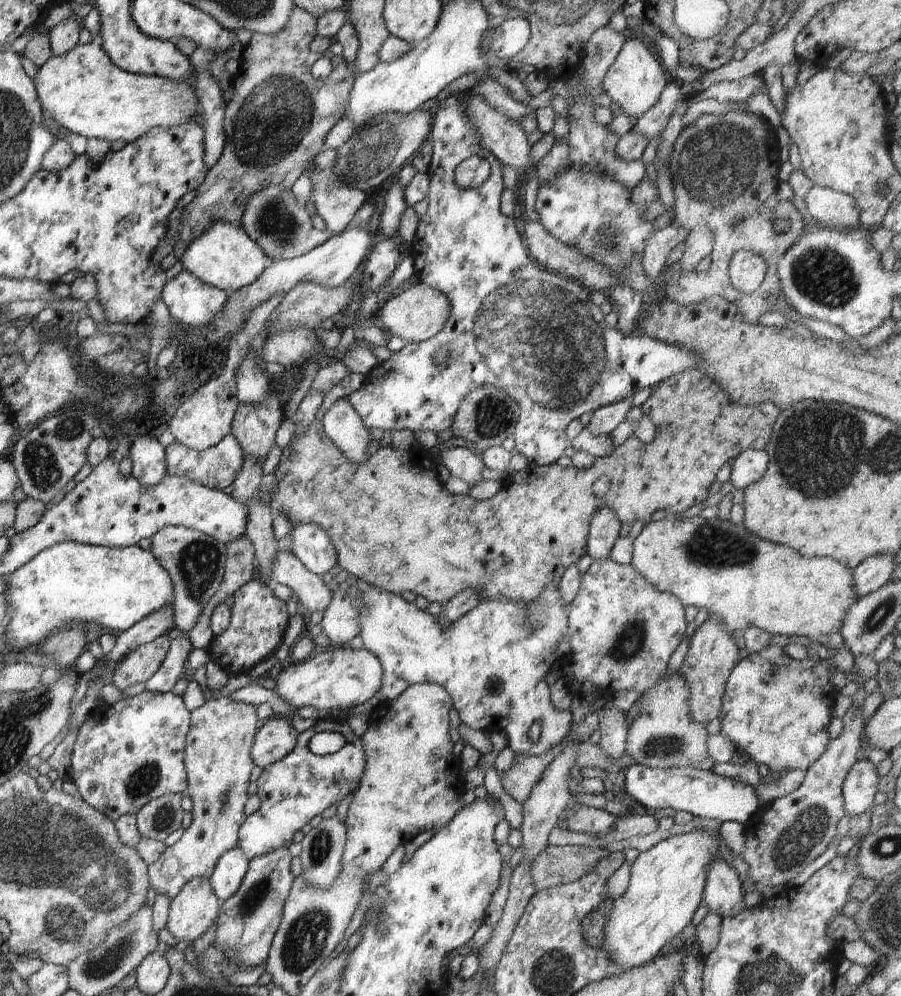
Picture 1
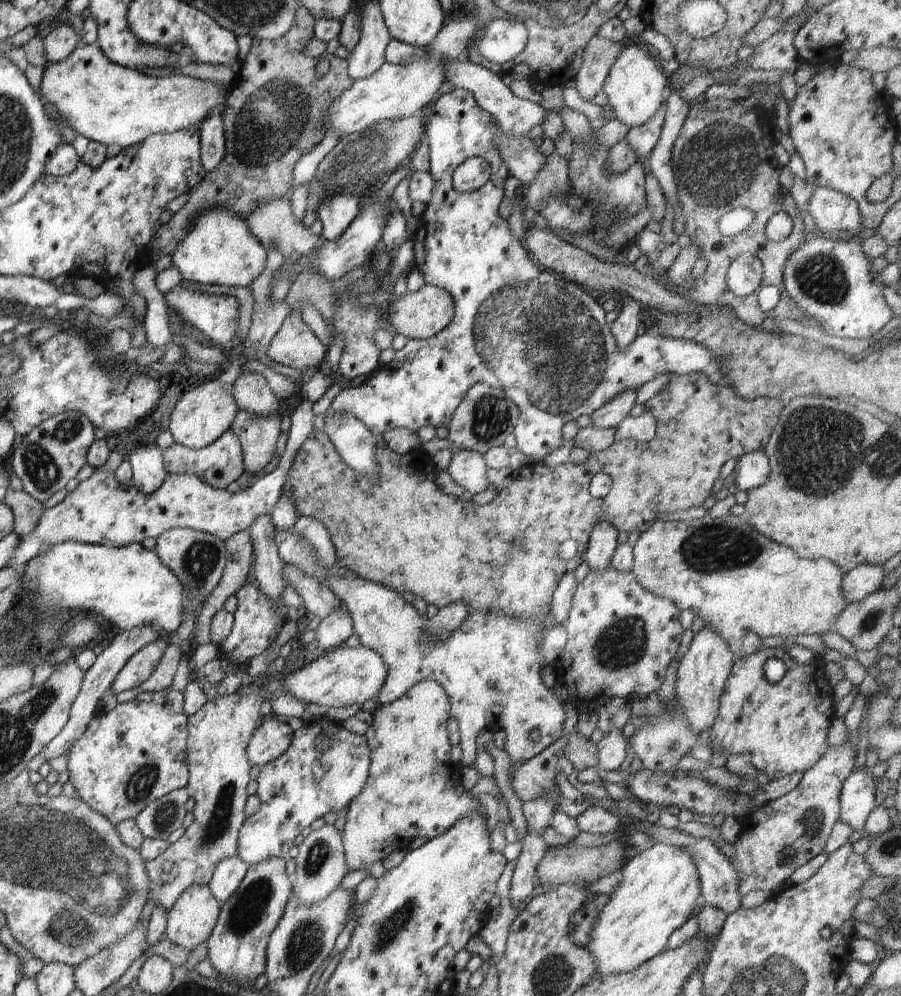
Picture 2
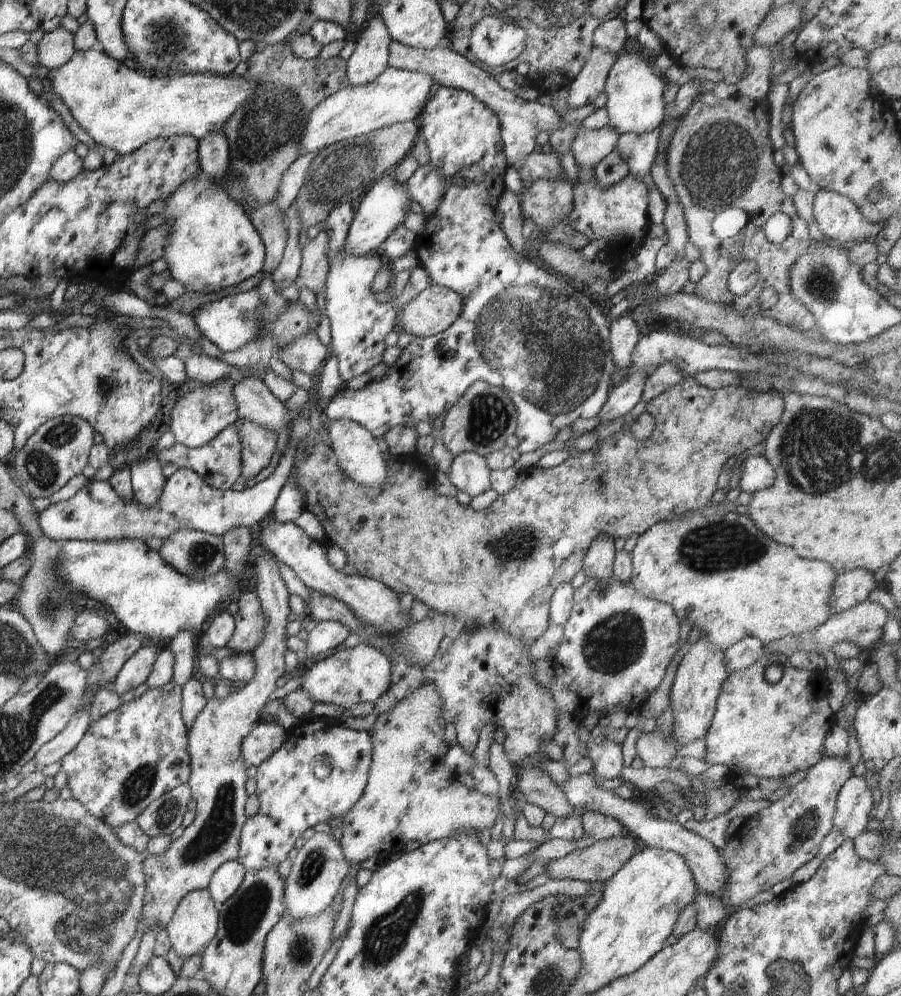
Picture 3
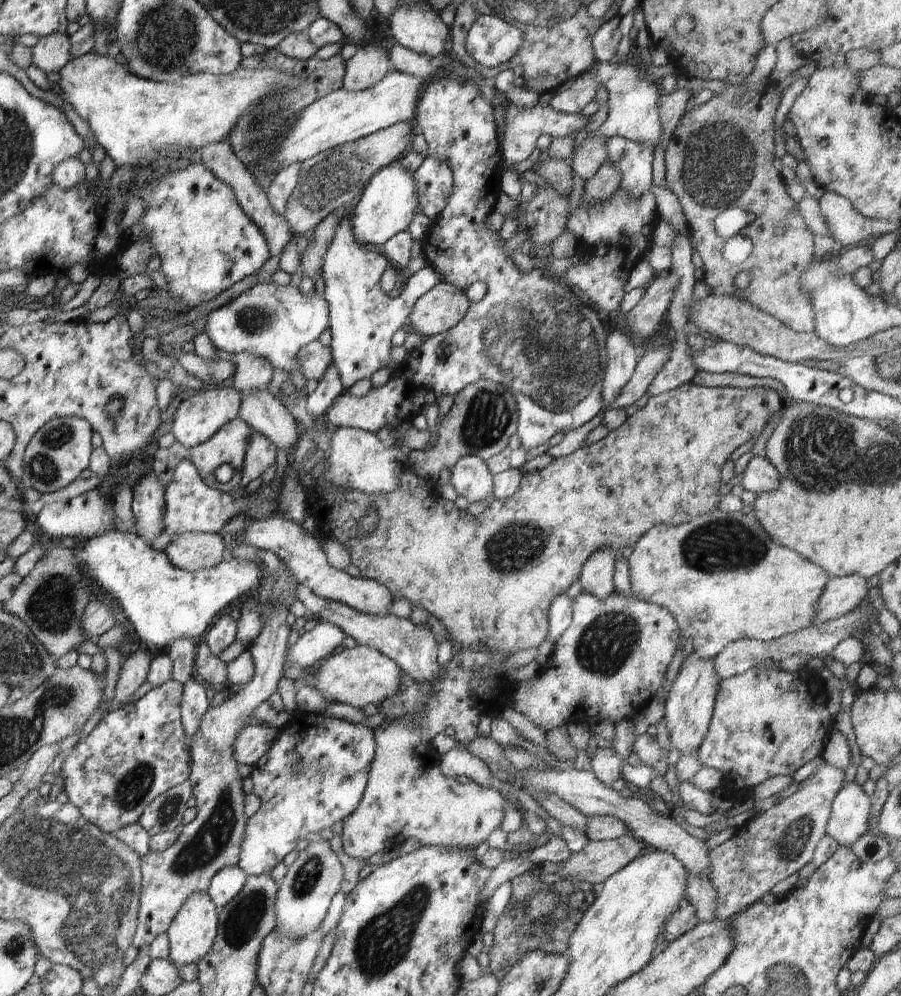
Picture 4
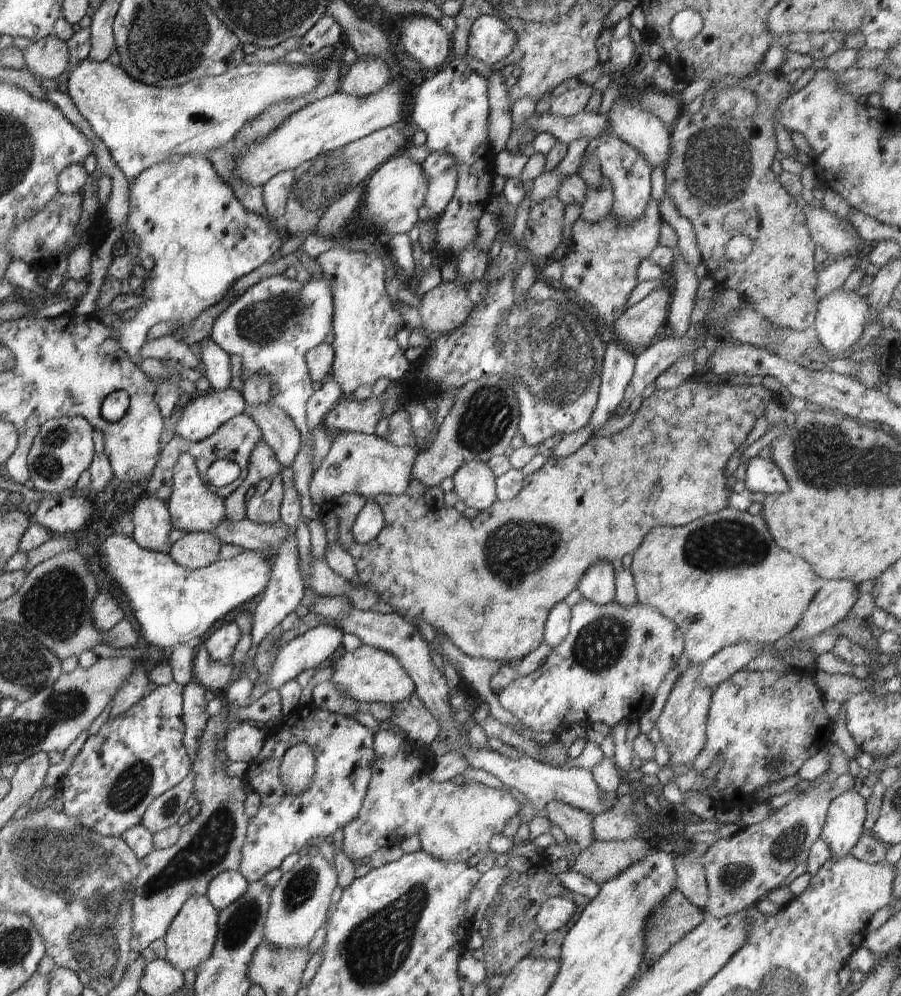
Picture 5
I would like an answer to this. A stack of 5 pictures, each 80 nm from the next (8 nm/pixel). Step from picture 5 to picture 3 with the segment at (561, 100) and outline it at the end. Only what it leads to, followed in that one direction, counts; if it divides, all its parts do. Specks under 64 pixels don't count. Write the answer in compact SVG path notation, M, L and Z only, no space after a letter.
M593 46L585 58L582 70L569 84L568 105L580 108L592 104L597 96L605 92L605 80L617 56L610 51Z

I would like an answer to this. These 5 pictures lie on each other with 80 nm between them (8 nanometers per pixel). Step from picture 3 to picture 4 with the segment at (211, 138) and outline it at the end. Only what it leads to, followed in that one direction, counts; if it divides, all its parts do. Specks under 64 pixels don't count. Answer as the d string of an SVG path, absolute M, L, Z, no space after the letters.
M227 138L218 142L207 144L198 150L198 162L201 162L207 169L212 171L212 174L225 182L234 191L235 197L239 202L240 208L252 219L252 222L259 226L264 238L269 246L270 257L281 256L282 250L289 244L292 238L292 230L289 227L288 221L284 215L278 214L270 204L267 194L261 186L251 177L244 163L234 155L230 143Z

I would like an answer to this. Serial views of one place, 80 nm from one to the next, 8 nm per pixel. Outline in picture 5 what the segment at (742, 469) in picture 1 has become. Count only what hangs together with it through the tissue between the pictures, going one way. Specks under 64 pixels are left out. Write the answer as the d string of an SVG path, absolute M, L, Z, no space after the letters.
M755 457L746 470L746 489L767 495L786 494L790 490L786 476L771 459Z

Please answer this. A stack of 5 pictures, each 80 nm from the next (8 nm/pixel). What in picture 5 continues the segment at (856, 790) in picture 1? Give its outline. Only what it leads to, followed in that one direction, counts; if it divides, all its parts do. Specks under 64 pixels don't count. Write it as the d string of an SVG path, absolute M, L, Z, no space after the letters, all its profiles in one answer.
M853 789L831 801L820 838L828 844L832 858L851 854L864 835L866 801Z

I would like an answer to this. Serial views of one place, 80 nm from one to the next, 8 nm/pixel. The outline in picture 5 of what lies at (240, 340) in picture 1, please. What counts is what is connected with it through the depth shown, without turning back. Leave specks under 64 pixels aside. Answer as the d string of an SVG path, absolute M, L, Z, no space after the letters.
M211 390L209 394L197 394L188 402L173 432L188 442L201 442L228 420L243 414L246 408L243 395L236 390Z

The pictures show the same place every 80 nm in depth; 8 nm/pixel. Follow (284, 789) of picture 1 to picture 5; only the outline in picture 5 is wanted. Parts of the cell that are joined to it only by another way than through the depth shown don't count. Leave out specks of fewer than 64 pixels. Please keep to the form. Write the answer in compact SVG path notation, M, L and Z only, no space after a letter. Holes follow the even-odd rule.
M306 698L297 705L290 714L284 717L282 724L268 732L266 743L256 758L248 762L244 781L261 799L261 806L256 816L249 818L246 842L242 850L242 862L239 872L248 883L261 881L268 872L278 869L284 859L295 853L304 853L320 838L334 835L337 830L348 826L358 814L364 803L366 792L372 778L374 762L375 734L366 726L362 726L353 717L322 710L314 706ZM299 742L306 742L313 748L316 756L316 772L314 782L304 795L292 796L284 794L284 784L280 780L280 762L284 752Z

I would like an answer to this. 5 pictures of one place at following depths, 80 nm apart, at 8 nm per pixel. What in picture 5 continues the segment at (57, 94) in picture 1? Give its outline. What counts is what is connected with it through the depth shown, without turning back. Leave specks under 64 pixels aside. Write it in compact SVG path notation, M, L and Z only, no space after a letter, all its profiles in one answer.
M86 58L76 66L69 66L70 76L66 82L66 90L98 139L108 148L116 166L122 170L124 177L132 182L132 178L136 180L140 172L144 172L152 164L180 155L204 156L212 150L229 148L236 134L240 134L242 126L246 126L246 122L252 122L252 118L264 114L264 110L280 102L312 94L318 88L320 78L324 78L322 68L316 66L316 63L312 60L299 65L284 61L267 64L241 63L225 74L198 78L176 88L164 89L132 80L120 65L114 66L107 61L92 62Z

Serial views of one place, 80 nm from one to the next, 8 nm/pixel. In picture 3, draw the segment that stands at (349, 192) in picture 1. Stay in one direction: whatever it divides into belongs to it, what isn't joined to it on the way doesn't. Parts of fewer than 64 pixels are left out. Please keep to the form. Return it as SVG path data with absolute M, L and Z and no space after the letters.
M345 202L335 206L324 219L321 226L326 234L328 235L329 250L328 260L329 270L326 275L326 314L330 320L331 328L331 344L330 352L338 359L339 373L344 385L348 380L364 372L370 372L374 366L379 362L382 362L382 355L386 349L384 337L392 330L398 328L399 312L403 311L406 302L411 298L413 299L417 294L420 294L428 285L431 284L429 276L424 267L418 264L417 267L411 270L411 278L404 288L403 294L400 300L393 299L389 303L379 303L374 299L374 293L370 290L374 276L381 269L380 256L378 254L371 254L364 257L354 257L347 253L347 247L345 246L345 240L349 231L350 223L354 218L356 211L356 203Z

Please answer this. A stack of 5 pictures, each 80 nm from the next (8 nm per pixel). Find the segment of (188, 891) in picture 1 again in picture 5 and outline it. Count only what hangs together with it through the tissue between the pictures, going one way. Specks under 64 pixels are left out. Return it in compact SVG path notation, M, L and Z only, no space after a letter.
M205 895L188 898L188 901L184 902L180 913L169 925L168 931L164 936L163 940L166 946L165 960L182 974L191 968L197 969L212 954L218 935L218 918L219 912L212 906Z

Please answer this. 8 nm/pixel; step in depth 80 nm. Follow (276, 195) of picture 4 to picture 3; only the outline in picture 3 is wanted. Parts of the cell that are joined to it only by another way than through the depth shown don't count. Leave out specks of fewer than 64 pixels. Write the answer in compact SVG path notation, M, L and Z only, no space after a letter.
M314 151L306 153L305 155L300 155L284 173L278 196L274 200L283 212L298 196L301 186L304 186L306 175L310 170L313 159L318 153L318 151Z

